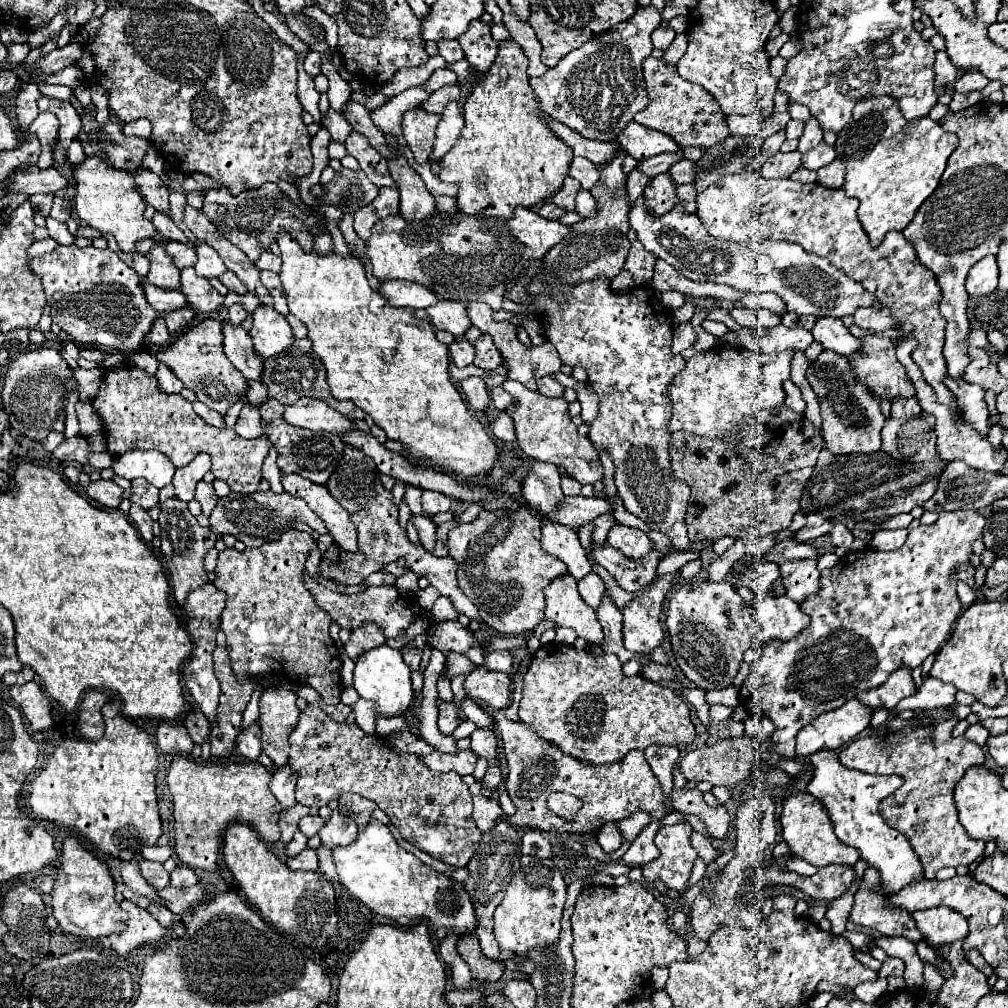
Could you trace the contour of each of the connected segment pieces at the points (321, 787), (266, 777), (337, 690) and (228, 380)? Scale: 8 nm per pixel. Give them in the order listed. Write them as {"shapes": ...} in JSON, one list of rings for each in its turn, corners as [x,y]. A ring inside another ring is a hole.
{"shapes":[[[[307,703],[307,707],[299,715],[299,723],[289,735],[291,751],[289,751],[289,765],[299,771],[297,779],[297,803],[307,807],[323,807],[329,803],[331,797],[337,793],[359,793],[365,799],[371,799],[379,805],[379,809],[391,819],[397,827],[401,837],[437,861],[443,861],[451,867],[467,867],[469,859],[473,857],[479,841],[481,831],[475,827],[471,817],[473,801],[467,785],[455,773],[439,773],[431,771],[417,755],[405,753],[397,755],[379,735],[365,735],[357,723],[335,723],[317,703]]],[[[175,755],[167,773],[167,785],[173,795],[175,853],[183,865],[213,871],[217,851],[225,829],[235,821],[245,821],[269,843],[279,841],[279,801],[269,791],[271,773],[261,763],[197,763],[185,755]]],[[[285,531],[277,541],[265,543],[259,549],[223,549],[217,557],[213,585],[227,593],[227,607],[221,615],[221,631],[227,637],[227,651],[231,657],[233,671],[239,679],[257,677],[266,673],[286,673],[296,685],[309,685],[323,697],[325,703],[339,703],[343,691],[339,675],[339,651],[335,641],[329,637],[331,617],[317,607],[311,593],[303,583],[303,567],[307,553],[315,541],[307,531]]],[[[205,319],[189,331],[181,333],[169,347],[159,349],[155,357],[183,381],[183,385],[191,389],[201,403],[223,415],[237,399],[245,399],[247,379],[225,357],[221,329],[223,323],[219,319]]]]}

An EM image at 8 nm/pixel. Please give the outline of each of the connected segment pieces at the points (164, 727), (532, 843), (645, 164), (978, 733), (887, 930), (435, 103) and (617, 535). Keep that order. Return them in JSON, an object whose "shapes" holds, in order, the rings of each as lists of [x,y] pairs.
{"shapes":[[[[161,723],[157,727],[157,745],[161,751],[169,753],[191,753],[193,751],[193,741],[183,725],[171,725],[171,723]]],[[[527,831],[523,835],[523,853],[537,855],[543,859],[551,859],[553,857],[551,841],[541,831]]],[[[679,149],[677,153],[661,153],[661,155],[655,155],[651,159],[645,159],[639,163],[639,169],[649,175],[649,177],[655,177],[659,173],[667,173],[671,169],[673,163],[681,161],[683,159],[683,149]]],[[[969,725],[969,729],[965,731],[965,737],[969,741],[975,741],[979,747],[985,747],[987,737],[989,737],[989,731],[985,727],[981,727],[981,725]]],[[[875,867],[865,869],[863,881],[865,885],[861,885],[861,889],[855,893],[855,903],[849,921],[871,927],[889,937],[905,937],[913,943],[923,941],[923,935],[919,935],[919,929],[915,927],[911,915],[907,911],[887,907],[885,897],[873,891],[873,885],[879,881],[879,871]]],[[[451,85],[451,87],[441,87],[437,93],[431,93],[431,97],[421,105],[425,111],[429,113],[443,113],[443,109],[447,107],[449,101],[459,99],[459,87]]],[[[625,525],[611,527],[611,531],[607,535],[607,543],[611,547],[619,549],[621,553],[629,555],[631,559],[641,559],[647,551],[653,549],[647,533],[633,529],[633,527],[625,527]]]]}

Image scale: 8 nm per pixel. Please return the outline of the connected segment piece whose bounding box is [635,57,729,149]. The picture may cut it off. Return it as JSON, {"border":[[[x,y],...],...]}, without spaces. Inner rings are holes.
{"border":[[[647,57],[643,61],[643,79],[651,101],[647,109],[635,115],[637,123],[669,135],[679,147],[709,149],[729,137],[725,115],[721,113],[715,99],[703,87],[681,79],[673,65],[667,65],[661,59]]]}

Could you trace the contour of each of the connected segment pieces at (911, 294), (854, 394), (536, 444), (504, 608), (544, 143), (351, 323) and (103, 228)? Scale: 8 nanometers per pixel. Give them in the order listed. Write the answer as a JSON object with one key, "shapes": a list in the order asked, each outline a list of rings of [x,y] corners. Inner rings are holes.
{"shapes":[[[[785,131],[775,133],[773,137],[769,137],[763,145],[761,157],[757,157],[755,161],[751,161],[751,165],[747,165],[739,175],[727,175],[723,179],[719,179],[715,185],[707,187],[705,191],[701,191],[697,195],[697,215],[703,221],[703,225],[707,227],[707,231],[717,237],[717,239],[727,239],[727,241],[739,241],[739,243],[747,243],[747,241],[757,241],[763,243],[765,239],[775,239],[775,241],[789,241],[789,243],[797,243],[801,245],[807,253],[817,253],[819,257],[827,259],[833,267],[841,269],[847,277],[859,281],[869,293],[873,293],[877,297],[877,301],[883,305],[881,311],[875,309],[859,309],[853,319],[855,325],[863,327],[863,329],[871,329],[871,331],[883,331],[895,325],[901,325],[903,321],[911,321],[913,327],[913,335],[919,341],[919,347],[913,353],[913,361],[919,365],[923,379],[933,387],[933,391],[937,393],[937,399],[943,405],[955,407],[955,395],[951,395],[951,391],[947,387],[943,387],[943,377],[947,373],[945,367],[945,357],[943,357],[943,337],[945,337],[945,319],[939,313],[939,303],[941,303],[941,291],[937,287],[937,279],[935,275],[923,267],[915,255],[915,249],[911,247],[911,243],[903,237],[903,233],[891,231],[885,235],[883,243],[879,247],[871,247],[867,233],[863,231],[863,225],[857,219],[857,205],[859,201],[855,201],[853,197],[847,197],[843,189],[827,189],[823,185],[805,185],[793,179],[763,179],[763,175],[759,175],[759,167],[753,167],[753,163],[765,163],[765,159],[769,155],[775,155],[781,147],[781,143],[785,141]]],[[[821,351],[819,357],[813,363],[809,363],[807,381],[821,405],[823,439],[825,447],[833,455],[875,453],[881,449],[881,429],[885,417],[879,409],[879,399],[871,395],[865,387],[861,387],[861,383],[855,383],[847,359],[843,359],[833,351]]],[[[511,379],[503,383],[503,389],[509,391],[515,399],[515,403],[507,409],[507,415],[515,423],[517,443],[525,451],[525,455],[543,463],[553,463],[557,467],[563,467],[565,473],[575,481],[579,481],[581,485],[593,485],[603,477],[603,467],[597,457],[597,451],[593,449],[589,437],[579,435],[567,411],[567,401],[563,397],[559,399],[543,397],[539,391],[531,391]]],[[[503,509],[497,513],[481,511],[475,521],[461,523],[449,531],[449,555],[459,565],[457,579],[461,591],[475,603],[481,619],[503,635],[523,635],[533,631],[545,619],[543,589],[551,583],[551,579],[567,573],[565,563],[545,553],[539,545],[539,539],[541,539],[541,519],[531,515],[527,509],[519,509],[519,511]]],[[[507,39],[499,43],[497,59],[489,67],[489,71],[485,71],[483,75],[475,75],[471,83],[469,97],[463,105],[465,125],[457,143],[443,157],[443,169],[439,173],[439,179],[455,183],[459,187],[457,205],[467,215],[479,213],[485,217],[509,219],[515,207],[537,207],[543,203],[545,197],[551,197],[563,185],[569,163],[573,159],[573,151],[545,123],[541,123],[538,115],[539,101],[529,87],[528,65],[529,59],[521,51],[521,47],[513,39]]],[[[287,231],[279,233],[277,245],[283,259],[279,277],[287,295],[289,311],[307,327],[309,339],[313,341],[313,351],[327,369],[327,383],[333,397],[339,401],[351,399],[355,407],[373,417],[375,425],[387,433],[387,439],[399,439],[423,465],[453,473],[457,479],[467,483],[471,483],[471,477],[481,477],[485,471],[491,471],[497,459],[497,447],[489,439],[481,421],[469,413],[471,409],[451,383],[447,373],[449,349],[437,341],[433,325],[417,319],[411,309],[391,307],[383,295],[373,291],[359,259],[351,255],[341,257],[333,251],[327,255],[317,251],[305,253],[297,239],[293,239]]],[[[85,157],[79,165],[73,165],[75,179],[75,209],[81,221],[99,229],[101,233],[115,235],[119,247],[123,251],[135,251],[135,243],[143,237],[153,237],[155,227],[149,219],[143,217],[145,203],[141,195],[133,187],[133,175],[127,171],[115,171],[115,167],[107,167],[103,159]]]]}

